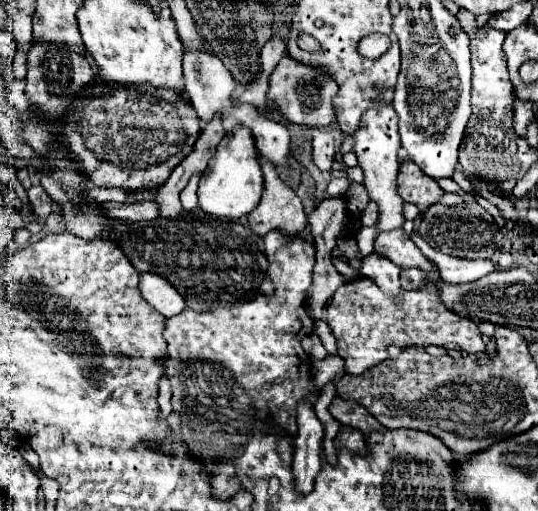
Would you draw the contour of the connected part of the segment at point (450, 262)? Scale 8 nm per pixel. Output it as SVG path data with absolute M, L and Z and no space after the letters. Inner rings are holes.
M413 232L409 236L415 246L419 246L419 250L433 260L439 266L439 276L451 284L459 284L459 282L471 282L471 280L479 280L481 276L487 276L489 272L495 270L493 260L489 258L455 258L455 256L447 256L443 252L435 252L425 240L421 240L417 236L417 232Z

